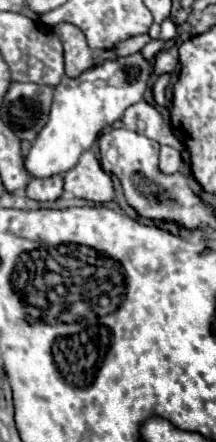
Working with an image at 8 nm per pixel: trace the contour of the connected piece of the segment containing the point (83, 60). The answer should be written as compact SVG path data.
M56 24L54 26L54 34L60 38L60 42L64 44L64 62L66 62L66 74L70 78L80 76L82 72L98 66L102 60L108 60L108 56L114 54L114 50L110 52L100 52L100 50L92 50L86 44L86 36L80 28L76 28L74 24Z

